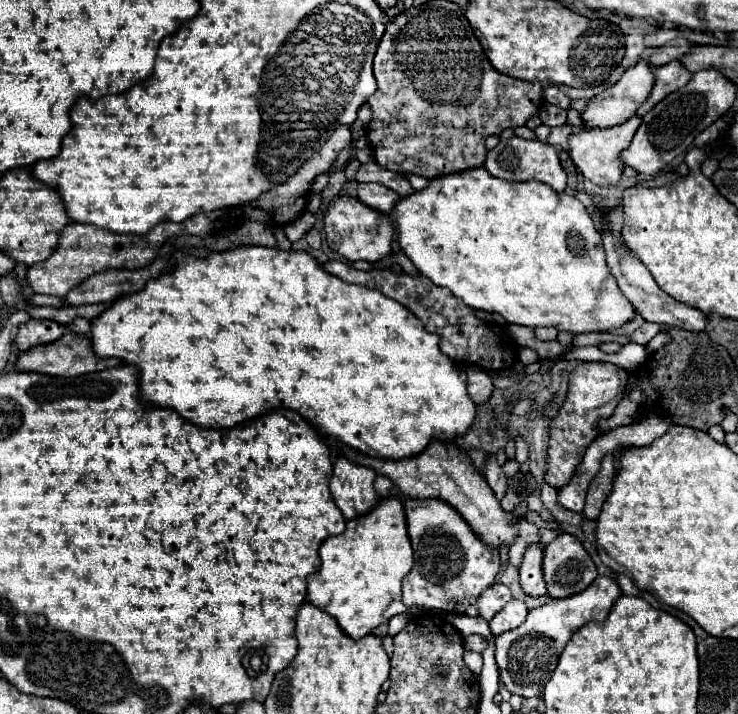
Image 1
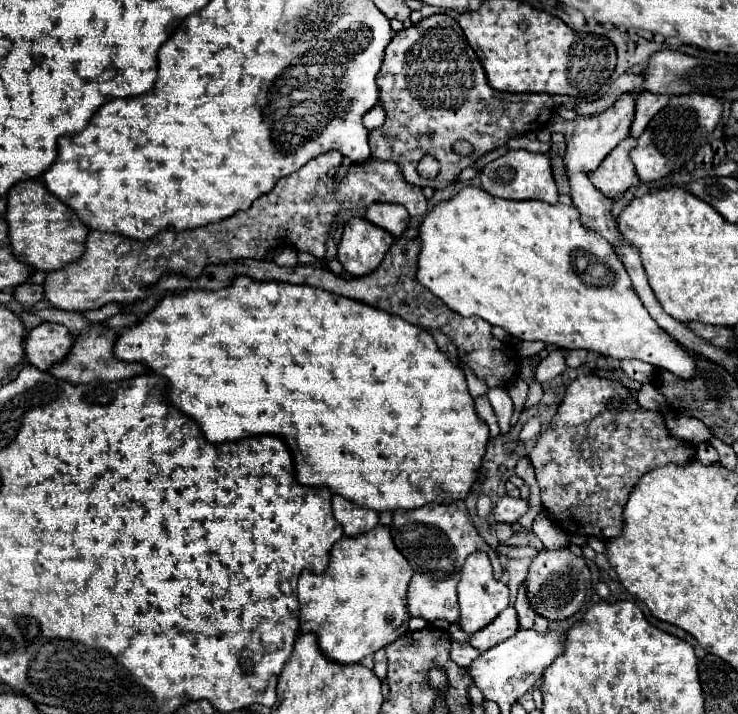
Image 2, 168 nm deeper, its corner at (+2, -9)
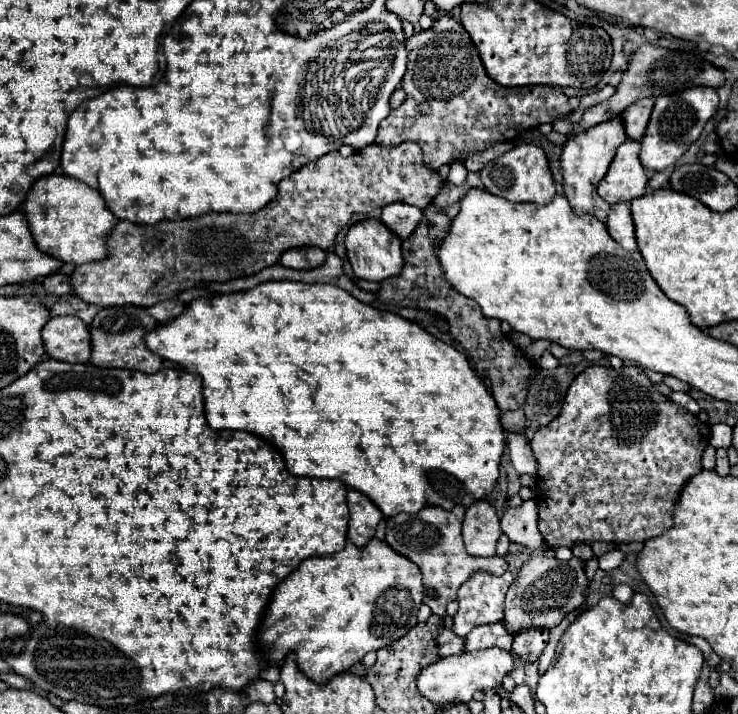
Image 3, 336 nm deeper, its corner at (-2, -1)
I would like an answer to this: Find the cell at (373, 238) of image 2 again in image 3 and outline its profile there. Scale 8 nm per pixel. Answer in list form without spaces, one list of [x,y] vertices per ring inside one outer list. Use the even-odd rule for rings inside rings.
[[[363,220],[353,224],[347,232],[345,248],[355,276],[363,280],[381,282],[385,278],[393,278],[401,274],[401,268],[405,264],[401,256],[401,240],[395,234],[391,234],[391,230],[387,230],[387,226],[383,226],[383,222],[379,220]]]

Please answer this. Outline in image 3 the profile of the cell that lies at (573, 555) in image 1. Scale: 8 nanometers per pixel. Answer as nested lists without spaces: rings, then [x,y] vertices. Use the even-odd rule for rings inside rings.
[[[535,554],[519,570],[519,576],[511,584],[505,598],[505,626],[511,636],[529,628],[555,628],[569,612],[579,608],[587,598],[589,582],[585,578],[583,560],[571,558],[569,562],[557,560],[553,556]]]

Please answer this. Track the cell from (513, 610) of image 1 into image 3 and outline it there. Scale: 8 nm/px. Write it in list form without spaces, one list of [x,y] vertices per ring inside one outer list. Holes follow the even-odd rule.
[[[503,622],[483,624],[465,636],[465,652],[485,650],[485,648],[493,648],[493,646],[497,646],[501,650],[511,650],[511,644],[513,644],[513,638],[505,630]]]

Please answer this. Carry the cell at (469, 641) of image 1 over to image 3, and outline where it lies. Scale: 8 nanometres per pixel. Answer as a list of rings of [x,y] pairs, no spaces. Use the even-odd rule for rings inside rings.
[[[443,628],[443,630],[437,634],[435,642],[437,642],[437,654],[439,654],[441,658],[445,658],[445,656],[461,654],[461,652],[463,652],[463,642],[465,642],[465,640],[459,638],[457,634],[453,634],[453,630]]]

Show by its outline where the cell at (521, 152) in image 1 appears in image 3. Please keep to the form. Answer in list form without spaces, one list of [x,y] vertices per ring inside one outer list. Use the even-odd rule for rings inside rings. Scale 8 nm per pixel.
[[[521,144],[497,160],[489,162],[481,172],[481,182],[487,192],[501,196],[509,202],[535,202],[535,204],[549,204],[555,196],[555,182],[549,170],[549,162],[545,152],[535,144]]]

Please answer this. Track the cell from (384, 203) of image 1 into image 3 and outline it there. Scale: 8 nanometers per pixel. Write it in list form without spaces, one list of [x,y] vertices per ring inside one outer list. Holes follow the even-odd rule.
[[[393,202],[391,206],[383,208],[381,222],[393,232],[399,234],[401,240],[409,238],[411,232],[417,228],[423,212],[415,206],[407,206],[405,202]]]

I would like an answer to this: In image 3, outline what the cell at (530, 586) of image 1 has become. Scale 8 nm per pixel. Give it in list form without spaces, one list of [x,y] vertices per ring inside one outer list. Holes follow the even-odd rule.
[[[525,630],[513,638],[513,654],[523,662],[537,662],[549,640],[547,630]]]

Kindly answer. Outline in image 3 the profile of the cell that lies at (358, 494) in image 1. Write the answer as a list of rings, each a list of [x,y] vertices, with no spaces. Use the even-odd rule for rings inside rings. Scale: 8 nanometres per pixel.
[[[349,490],[347,504],[349,504],[349,510],[351,510],[349,532],[347,532],[349,540],[357,548],[363,548],[375,536],[377,524],[383,518],[383,514],[365,494],[359,494],[357,490]]]

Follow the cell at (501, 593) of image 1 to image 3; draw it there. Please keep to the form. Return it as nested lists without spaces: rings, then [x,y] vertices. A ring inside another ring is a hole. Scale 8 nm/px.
[[[475,574],[467,584],[459,588],[459,612],[453,616],[453,632],[465,638],[473,628],[481,624],[493,624],[503,620],[503,600],[507,588],[513,584],[513,574],[501,576]]]

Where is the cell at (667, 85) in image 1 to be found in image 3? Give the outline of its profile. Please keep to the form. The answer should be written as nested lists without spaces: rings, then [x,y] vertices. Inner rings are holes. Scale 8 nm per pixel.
[[[643,98],[643,100],[631,104],[621,114],[623,116],[623,126],[625,126],[627,138],[637,140],[637,142],[643,138],[645,128],[647,128],[647,122],[649,122],[649,116],[651,116],[651,110],[653,110],[653,102],[655,102],[655,98]]]

